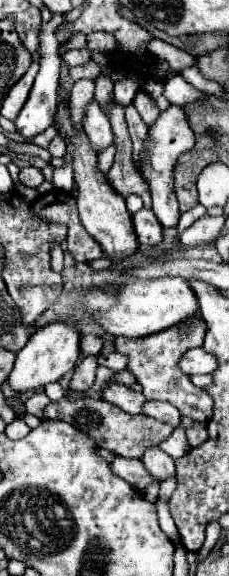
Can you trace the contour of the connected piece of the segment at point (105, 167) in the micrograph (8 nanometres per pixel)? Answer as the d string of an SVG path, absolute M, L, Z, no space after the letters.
M113 144L109 148L105 148L105 150L101 150L101 154L99 154L99 170L101 172L109 172L113 156L115 156L115 146Z

